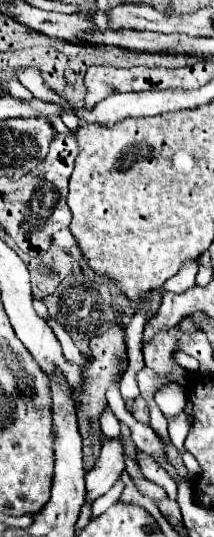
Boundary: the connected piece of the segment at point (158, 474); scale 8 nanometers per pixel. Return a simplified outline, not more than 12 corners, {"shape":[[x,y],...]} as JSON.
{"shape":[[137,449],[142,474],[177,501],[177,483],[153,457]]}

